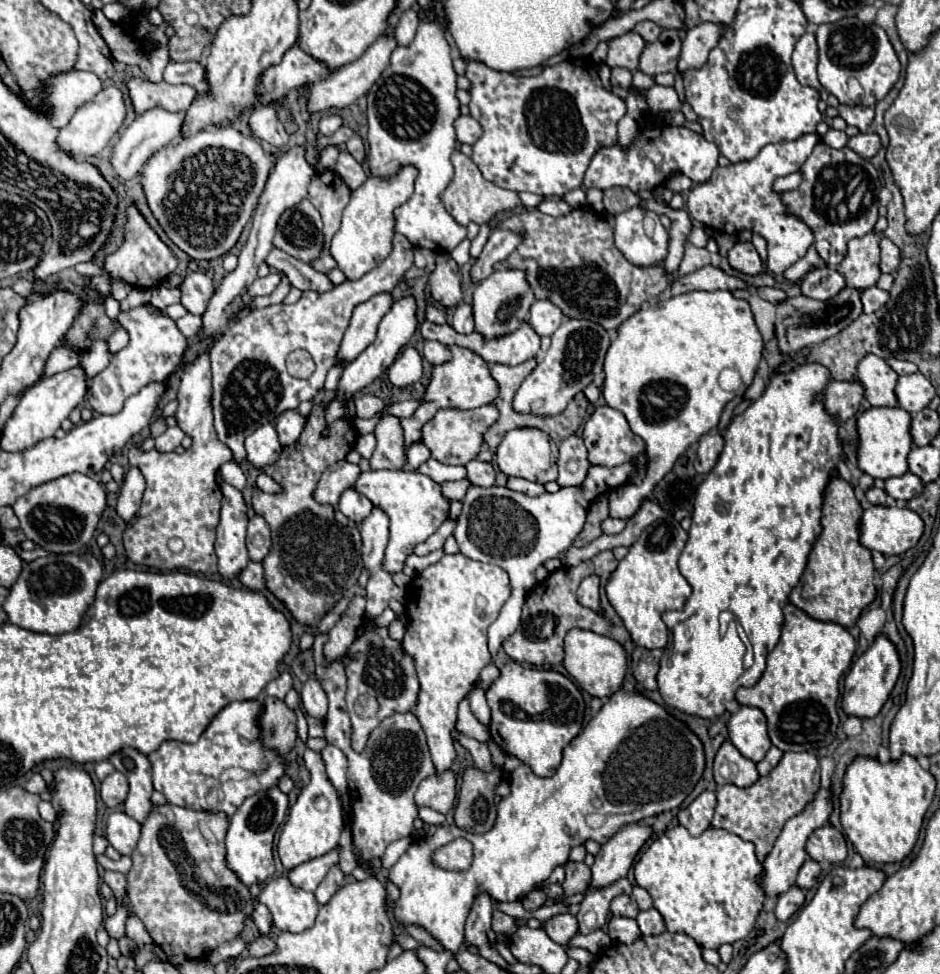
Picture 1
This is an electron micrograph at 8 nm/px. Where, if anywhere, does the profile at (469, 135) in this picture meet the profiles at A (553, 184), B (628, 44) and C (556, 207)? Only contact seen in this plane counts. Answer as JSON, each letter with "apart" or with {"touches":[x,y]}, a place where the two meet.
{"A":{"touches":[479,125]},"B":"apart","C":"apart"}

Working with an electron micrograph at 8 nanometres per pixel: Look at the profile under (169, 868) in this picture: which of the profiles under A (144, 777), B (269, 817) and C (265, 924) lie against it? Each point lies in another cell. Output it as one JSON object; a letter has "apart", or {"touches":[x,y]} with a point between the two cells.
{"A":{"touches":[148,815]},"B":{"touches":[225,859]},"C":{"touches":[253,909]}}

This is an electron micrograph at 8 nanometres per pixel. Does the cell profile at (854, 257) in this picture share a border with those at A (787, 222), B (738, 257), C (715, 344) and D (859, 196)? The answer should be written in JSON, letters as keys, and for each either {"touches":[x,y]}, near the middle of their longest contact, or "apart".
{"A":"apart","B":"apart","C":"apart","D":{"touches":[847,244]}}

